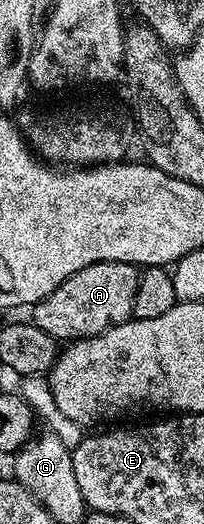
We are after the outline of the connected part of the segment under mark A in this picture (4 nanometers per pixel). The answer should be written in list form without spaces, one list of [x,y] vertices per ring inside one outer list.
[[[98,262],[94,266],[86,266],[78,270],[78,274],[70,274],[58,290],[54,290],[37,304],[31,305],[31,323],[36,324],[46,334],[50,334],[57,342],[71,342],[73,340],[88,340],[91,336],[102,334],[113,324],[124,324],[130,319],[134,306],[134,294],[138,290],[141,269],[134,264],[126,262]]]

